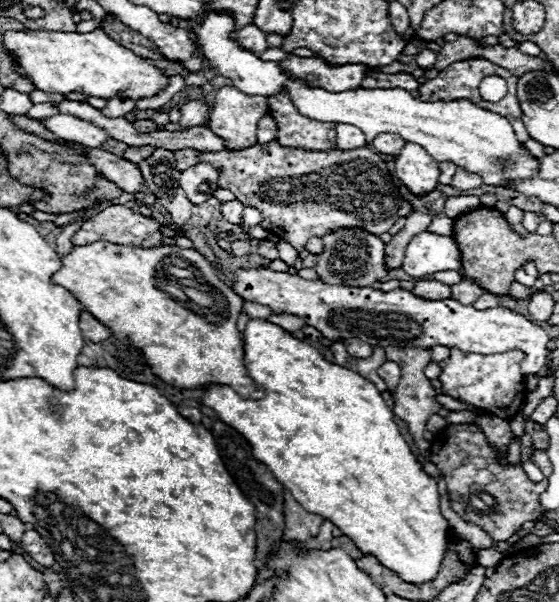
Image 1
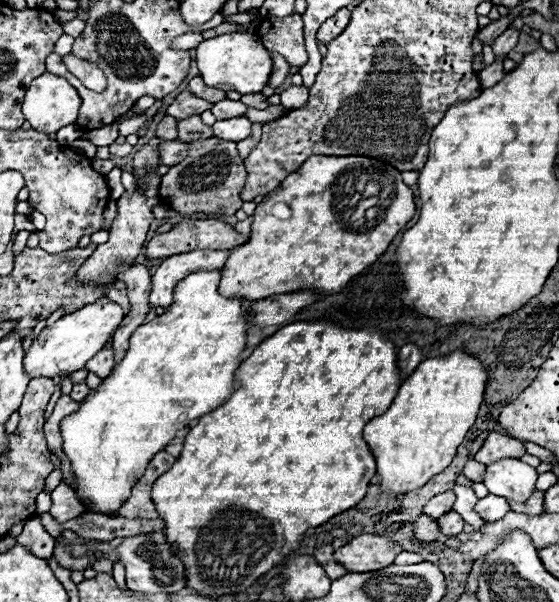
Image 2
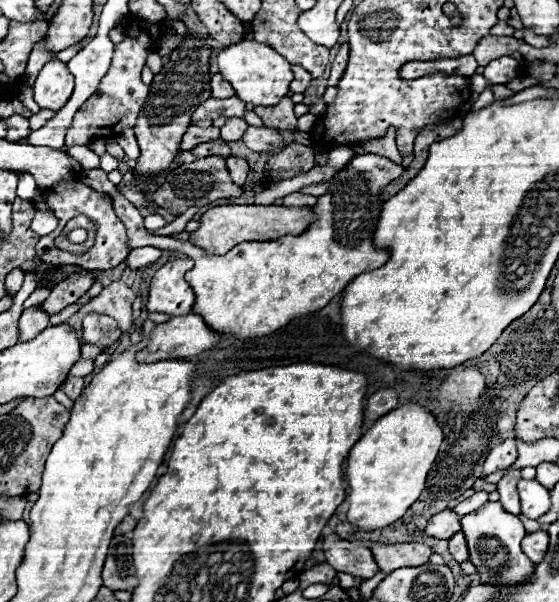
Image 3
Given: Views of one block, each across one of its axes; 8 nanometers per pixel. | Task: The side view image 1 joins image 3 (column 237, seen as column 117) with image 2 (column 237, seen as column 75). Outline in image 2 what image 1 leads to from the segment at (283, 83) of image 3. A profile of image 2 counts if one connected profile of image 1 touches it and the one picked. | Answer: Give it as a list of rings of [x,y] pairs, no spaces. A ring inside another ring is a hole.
[[[230,32],[222,34],[210,40],[202,40],[196,48],[196,64],[200,68],[200,76],[206,86],[218,88],[218,90],[234,90],[240,94],[256,94],[260,92],[268,82],[268,70],[272,70],[272,60],[268,50],[262,46],[262,42],[250,34],[242,32]]]

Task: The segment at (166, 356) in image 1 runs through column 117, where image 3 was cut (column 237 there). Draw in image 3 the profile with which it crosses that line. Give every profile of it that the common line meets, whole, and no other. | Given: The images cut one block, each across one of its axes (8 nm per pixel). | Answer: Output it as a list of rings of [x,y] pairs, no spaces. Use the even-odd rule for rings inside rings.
[[[356,154],[348,162],[348,166],[344,166],[330,180],[328,192],[318,196],[318,202],[312,206],[312,212],[316,214],[316,220],[304,230],[304,234],[300,234],[300,236],[284,236],[284,238],[266,240],[266,242],[242,242],[242,244],[236,244],[224,256],[206,254],[204,250],[196,248],[189,242],[181,242],[169,236],[149,234],[143,226],[144,218],[138,209],[117,191],[116,185],[108,179],[107,174],[101,168],[86,169],[82,171],[81,178],[82,182],[84,179],[84,184],[92,189],[111,194],[114,211],[126,226],[129,250],[144,246],[154,246],[162,250],[168,249],[183,252],[196,262],[192,272],[186,272],[186,282],[192,286],[192,290],[196,294],[196,302],[194,302],[194,310],[192,312],[200,314],[210,324],[210,328],[218,330],[220,334],[230,334],[234,338],[252,338],[252,336],[272,334],[274,330],[286,326],[290,320],[294,320],[298,316],[322,310],[358,274],[368,272],[368,270],[376,270],[376,268],[384,266],[390,260],[390,250],[376,248],[374,242],[372,242],[372,236],[368,236],[366,240],[354,244],[354,232],[348,230],[348,228],[354,222],[354,212],[378,212],[378,208],[380,208],[378,196],[380,196],[382,188],[388,186],[392,180],[396,180],[402,172],[404,172],[402,166],[394,164],[392,160],[388,160],[384,156],[378,156],[378,154]]]

